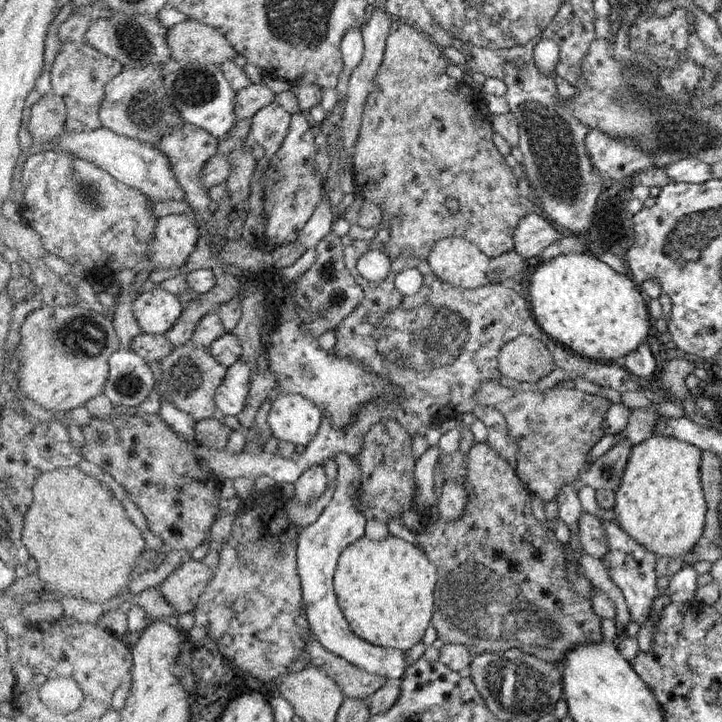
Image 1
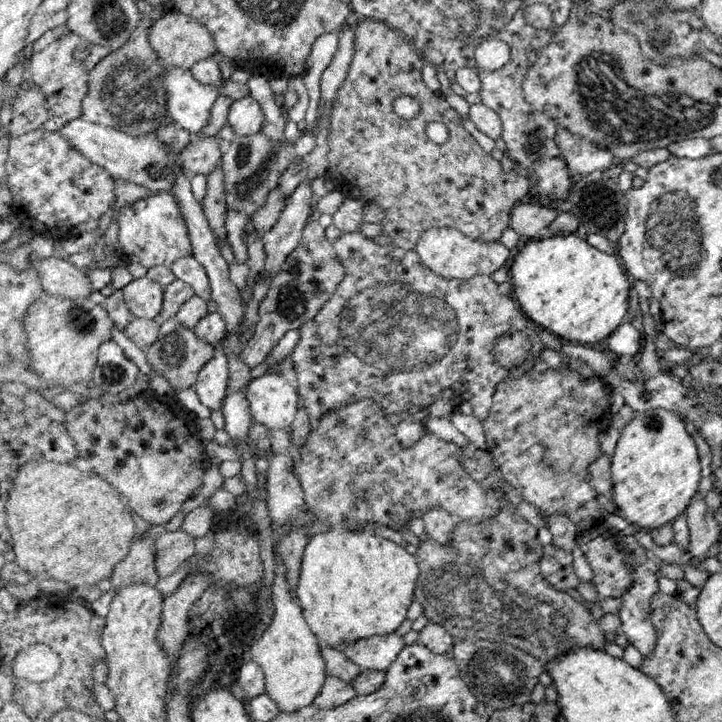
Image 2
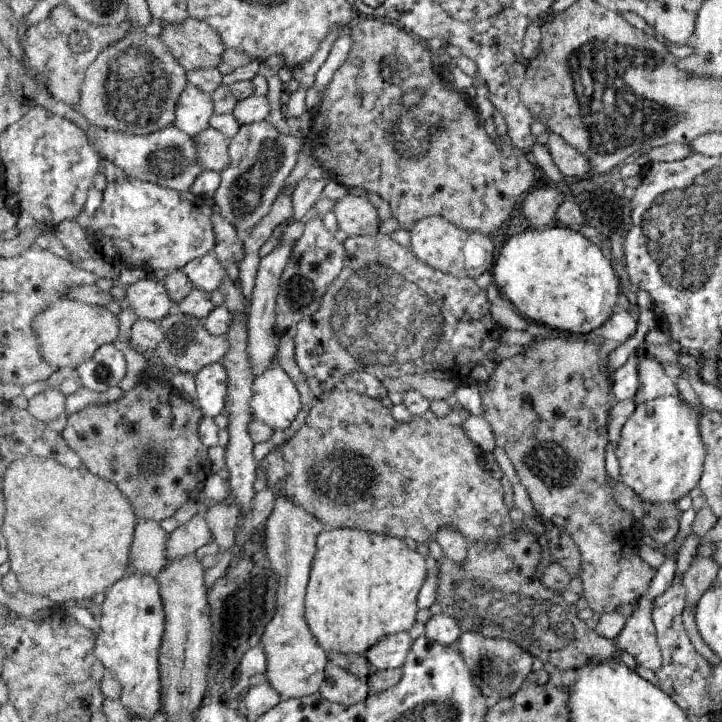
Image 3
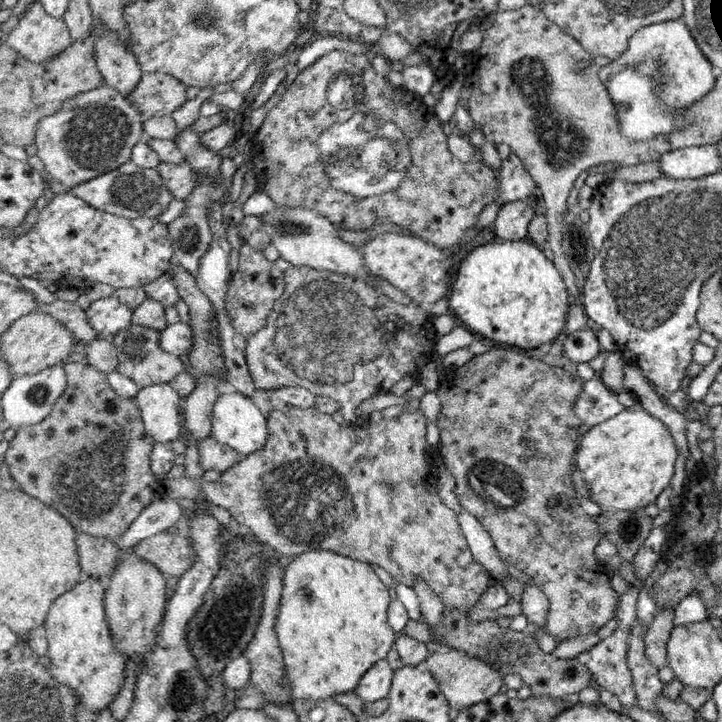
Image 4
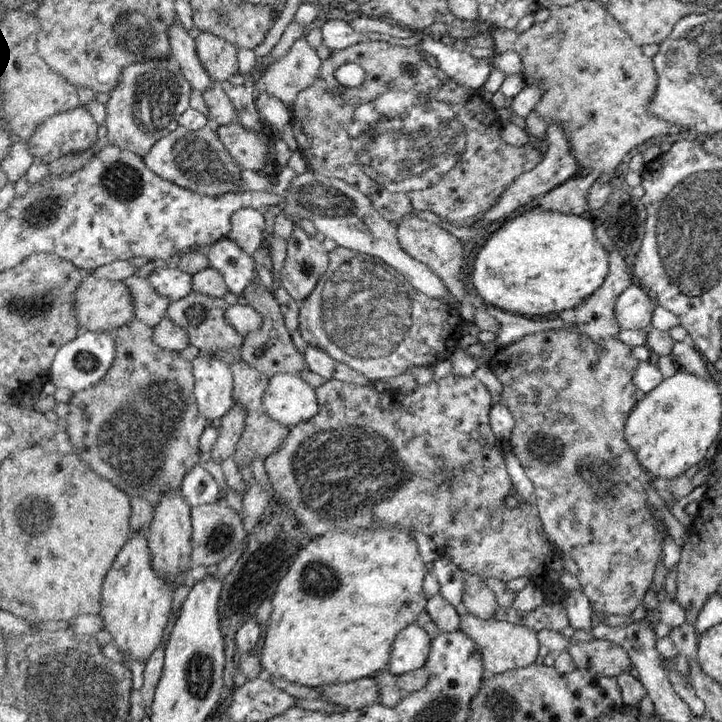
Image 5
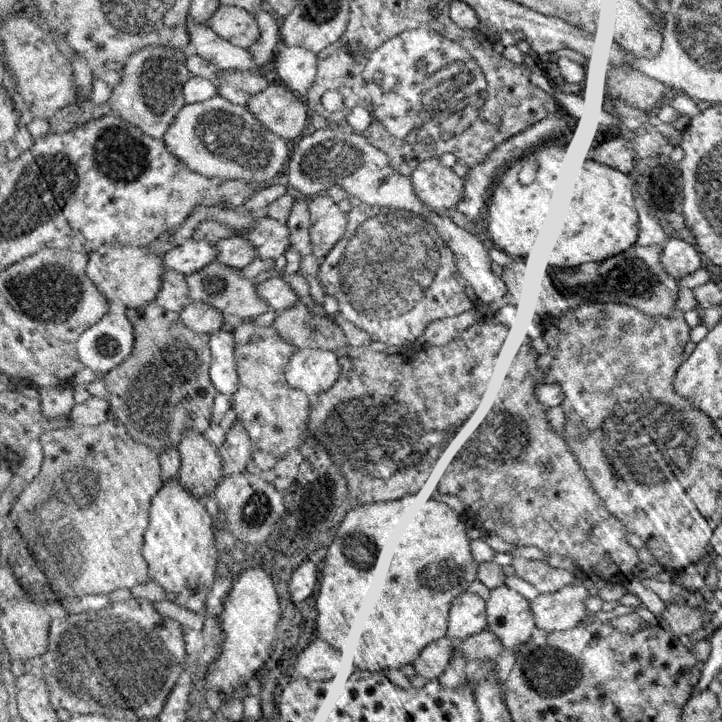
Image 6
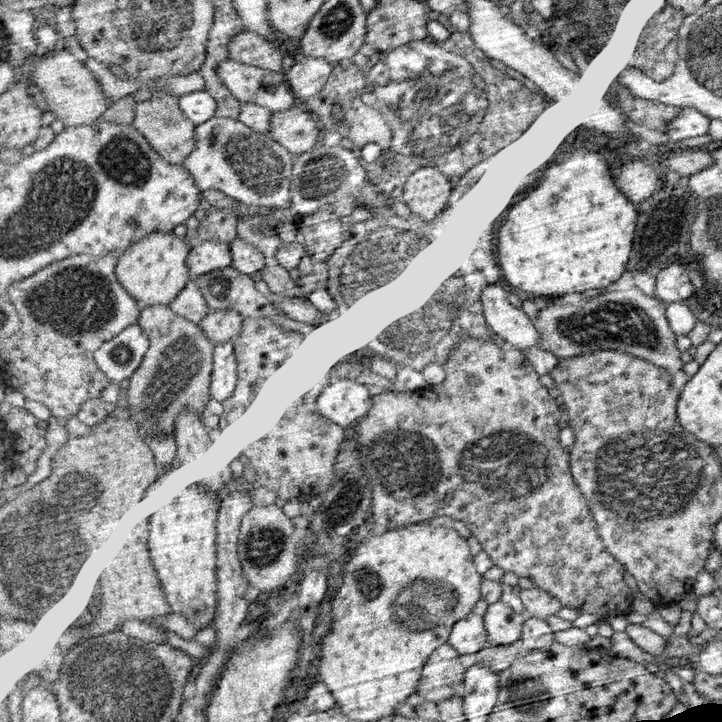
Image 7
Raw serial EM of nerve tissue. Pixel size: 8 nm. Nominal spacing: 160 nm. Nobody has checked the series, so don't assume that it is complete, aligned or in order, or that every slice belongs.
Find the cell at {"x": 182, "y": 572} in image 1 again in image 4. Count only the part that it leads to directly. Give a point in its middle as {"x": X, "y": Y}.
{"x": 172, "y": 553}

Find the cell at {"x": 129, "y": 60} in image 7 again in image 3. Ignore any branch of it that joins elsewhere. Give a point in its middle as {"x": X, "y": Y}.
{"x": 48, "y": 49}

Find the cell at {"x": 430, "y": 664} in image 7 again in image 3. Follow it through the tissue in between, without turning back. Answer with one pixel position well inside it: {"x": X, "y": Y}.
{"x": 339, "y": 686}

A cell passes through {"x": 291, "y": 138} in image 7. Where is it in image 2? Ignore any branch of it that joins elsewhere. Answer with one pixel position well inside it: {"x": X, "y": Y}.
{"x": 201, "y": 156}

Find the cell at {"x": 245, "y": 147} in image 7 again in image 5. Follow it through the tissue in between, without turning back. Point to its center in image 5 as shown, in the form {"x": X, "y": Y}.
{"x": 200, "y": 161}

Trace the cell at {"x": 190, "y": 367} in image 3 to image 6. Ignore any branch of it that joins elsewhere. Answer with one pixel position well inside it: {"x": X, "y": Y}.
{"x": 224, "y": 288}

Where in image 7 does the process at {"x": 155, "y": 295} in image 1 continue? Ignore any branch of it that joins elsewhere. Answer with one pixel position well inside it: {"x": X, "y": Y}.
{"x": 206, "y": 257}

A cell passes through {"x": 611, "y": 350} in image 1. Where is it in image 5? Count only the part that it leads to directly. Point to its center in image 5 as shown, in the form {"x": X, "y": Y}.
{"x": 540, "y": 263}

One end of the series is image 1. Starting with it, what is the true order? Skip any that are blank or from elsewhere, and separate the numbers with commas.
1, 2, 3, 4, 5, 6, 7

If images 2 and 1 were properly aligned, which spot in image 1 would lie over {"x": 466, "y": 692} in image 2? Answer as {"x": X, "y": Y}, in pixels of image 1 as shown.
{"x": 489, "y": 702}

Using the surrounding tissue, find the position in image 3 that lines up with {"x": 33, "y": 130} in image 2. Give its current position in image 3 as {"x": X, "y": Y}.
{"x": 32, "y": 122}

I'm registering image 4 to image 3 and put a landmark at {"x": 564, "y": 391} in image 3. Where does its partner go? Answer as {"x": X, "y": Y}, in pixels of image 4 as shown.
{"x": 514, "y": 414}

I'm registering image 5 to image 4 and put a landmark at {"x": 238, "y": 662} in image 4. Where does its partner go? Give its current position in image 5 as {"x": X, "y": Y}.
{"x": 245, "y": 642}

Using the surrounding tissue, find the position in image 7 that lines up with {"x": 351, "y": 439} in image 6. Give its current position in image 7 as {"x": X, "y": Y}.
{"x": 369, "y": 469}

